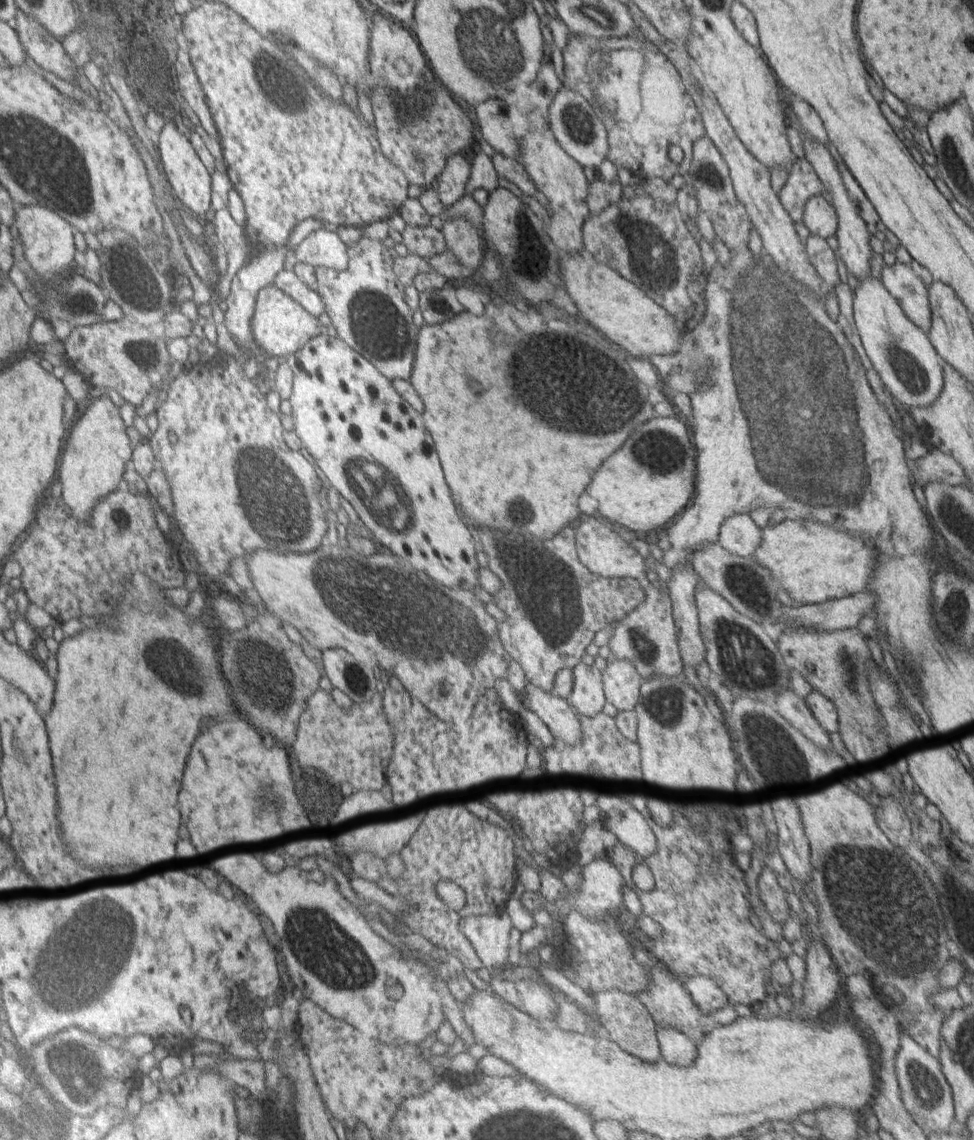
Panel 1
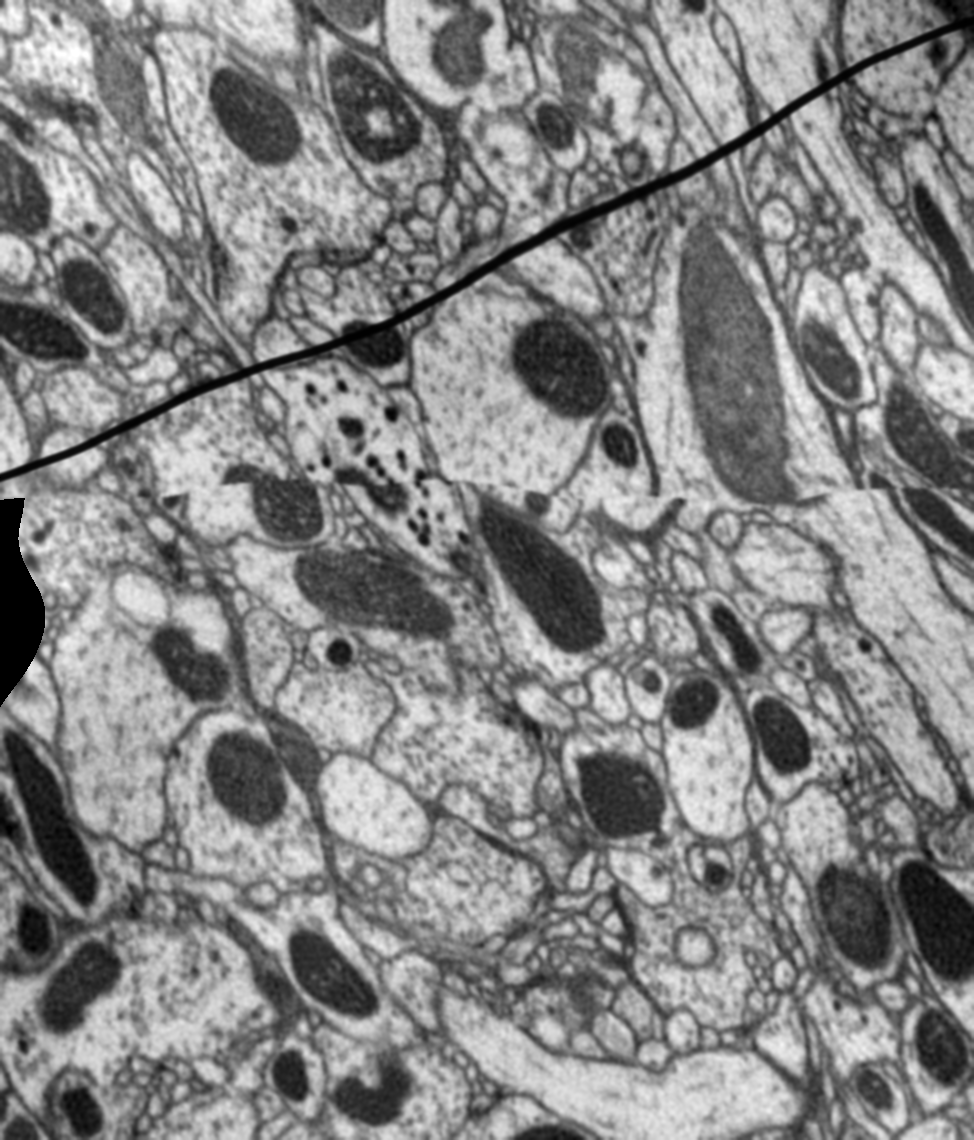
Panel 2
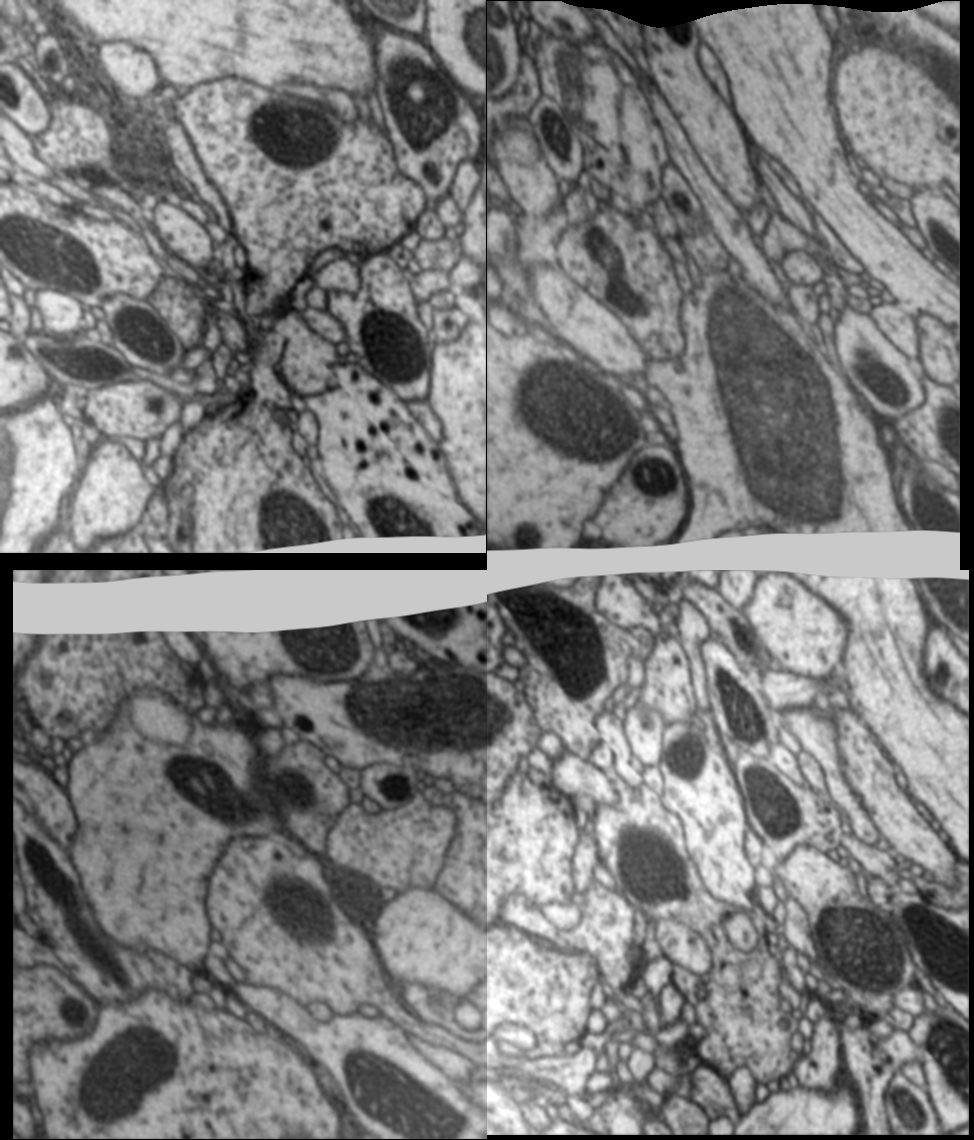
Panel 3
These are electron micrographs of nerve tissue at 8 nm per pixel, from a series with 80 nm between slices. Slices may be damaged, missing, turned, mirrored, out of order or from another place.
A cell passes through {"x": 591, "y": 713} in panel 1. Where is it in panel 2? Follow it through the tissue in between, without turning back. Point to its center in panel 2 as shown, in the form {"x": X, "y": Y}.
{"x": 607, "y": 684}

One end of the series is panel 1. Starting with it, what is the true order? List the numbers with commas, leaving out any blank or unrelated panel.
1, 3, 2

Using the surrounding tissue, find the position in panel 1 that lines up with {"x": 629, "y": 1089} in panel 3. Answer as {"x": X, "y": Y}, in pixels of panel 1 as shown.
{"x": 549, "y": 962}

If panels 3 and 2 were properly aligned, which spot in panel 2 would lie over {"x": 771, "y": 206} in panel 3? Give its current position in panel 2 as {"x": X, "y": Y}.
{"x": 760, "y": 147}

